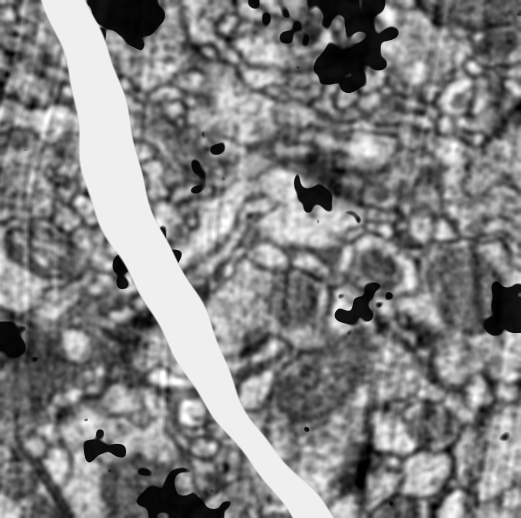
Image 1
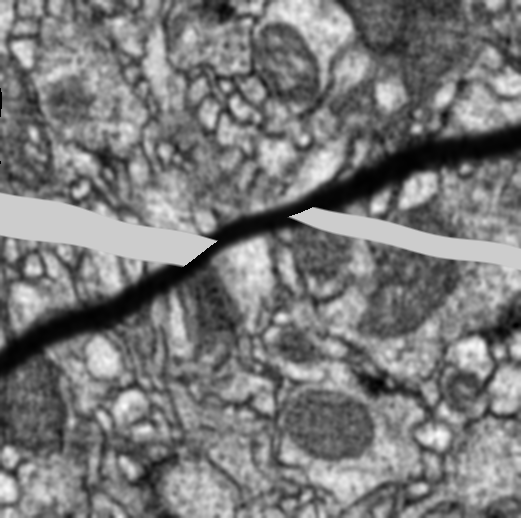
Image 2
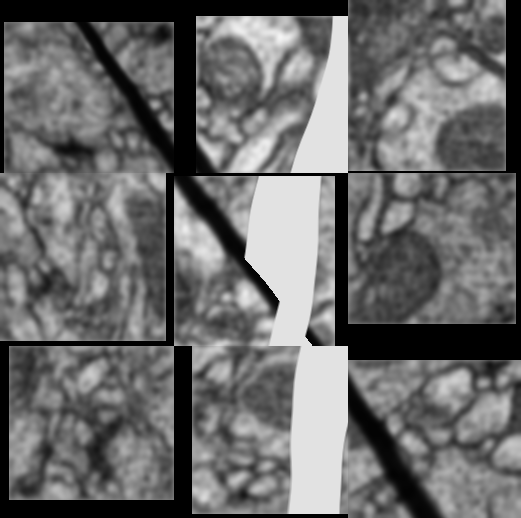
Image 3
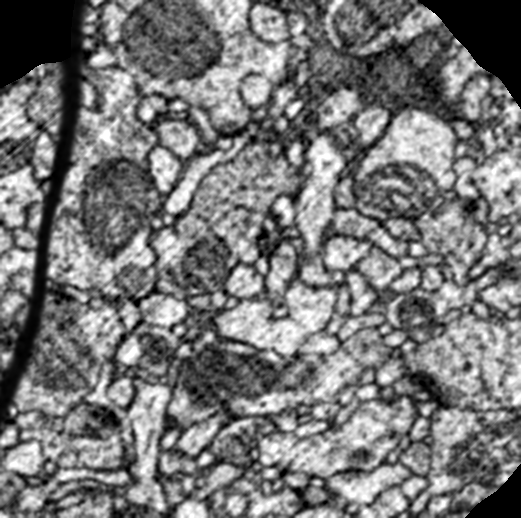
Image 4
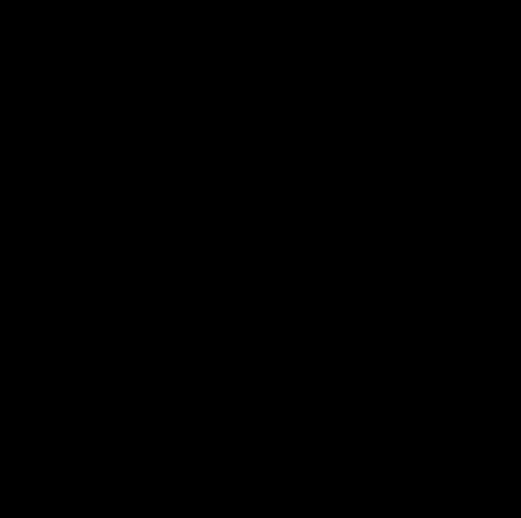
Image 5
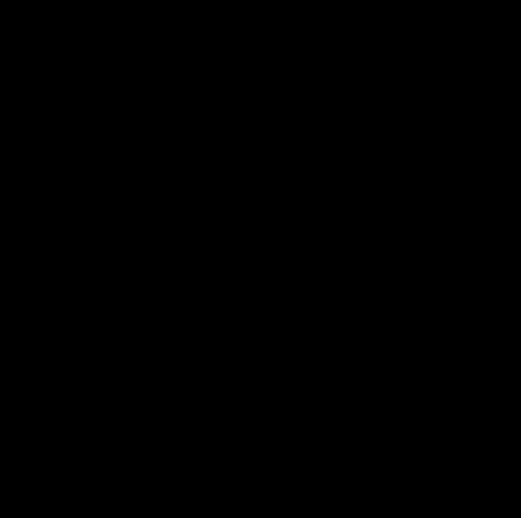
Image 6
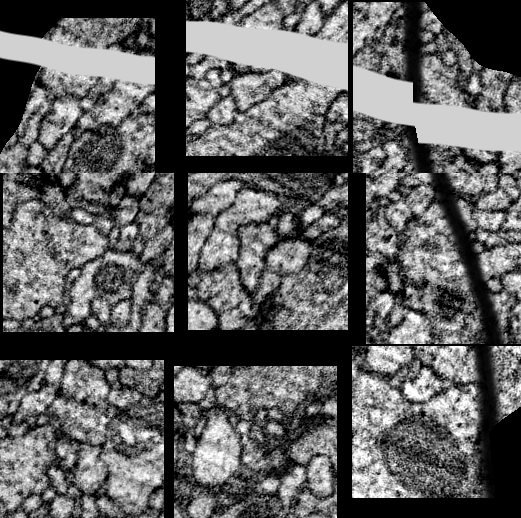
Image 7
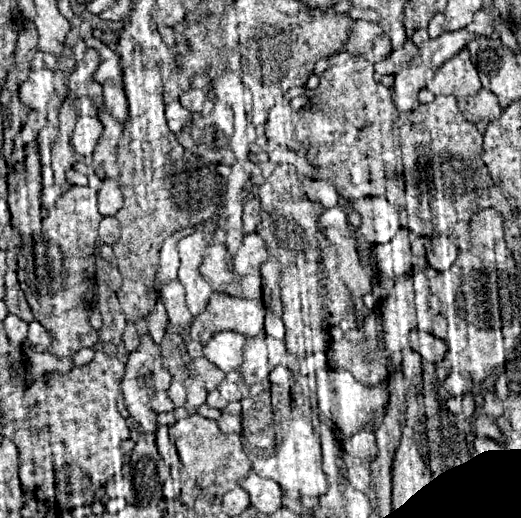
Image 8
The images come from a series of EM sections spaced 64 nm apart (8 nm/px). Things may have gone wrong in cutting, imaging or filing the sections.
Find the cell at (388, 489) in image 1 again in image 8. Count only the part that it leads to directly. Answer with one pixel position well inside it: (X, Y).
(484, 106)

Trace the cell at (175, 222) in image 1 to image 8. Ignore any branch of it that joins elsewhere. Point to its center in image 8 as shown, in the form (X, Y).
(225, 350)

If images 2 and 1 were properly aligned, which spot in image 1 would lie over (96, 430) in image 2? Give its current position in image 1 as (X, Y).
(484, 59)

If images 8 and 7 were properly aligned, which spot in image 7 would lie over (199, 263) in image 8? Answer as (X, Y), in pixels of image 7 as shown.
(243, 222)

